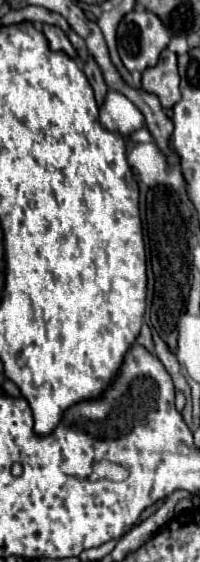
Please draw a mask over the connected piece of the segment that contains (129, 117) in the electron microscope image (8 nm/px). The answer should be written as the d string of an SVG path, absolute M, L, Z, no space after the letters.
M109 91L105 97L105 103L99 109L99 123L107 131L117 131L121 135L129 135L145 125L143 113L135 107L133 101L129 101L119 91Z

